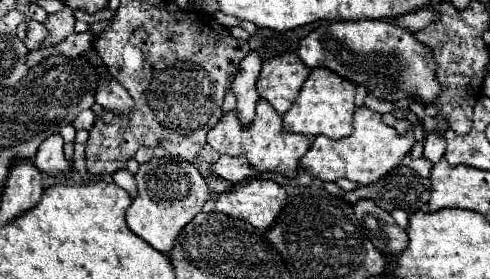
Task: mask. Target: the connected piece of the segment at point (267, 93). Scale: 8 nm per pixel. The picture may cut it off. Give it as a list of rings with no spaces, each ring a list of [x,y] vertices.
[[[281,54],[263,62],[257,92],[261,98],[269,100],[279,114],[285,114],[297,98],[307,76],[309,68],[299,60],[297,54]]]

